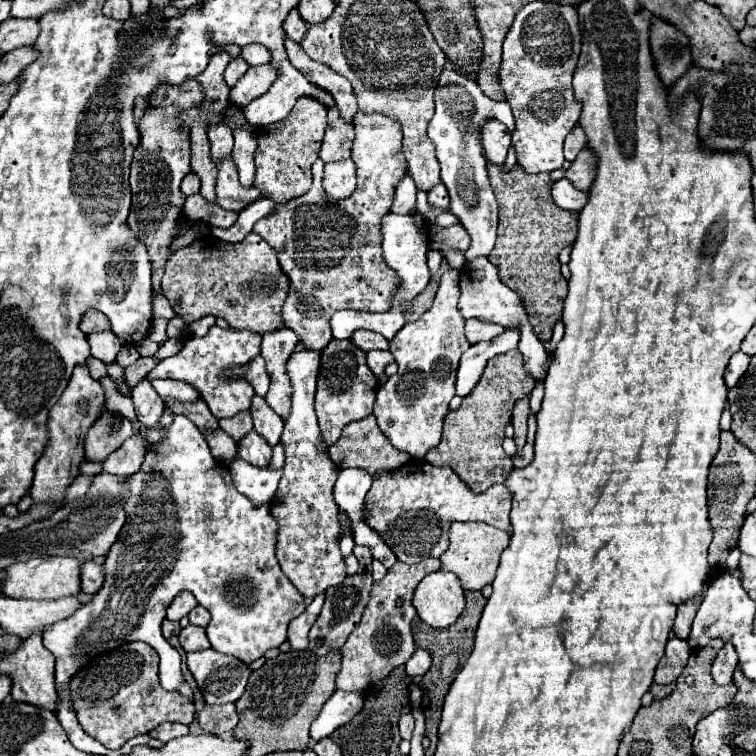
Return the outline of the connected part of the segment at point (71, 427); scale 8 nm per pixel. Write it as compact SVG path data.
M77 364L59 402L49 410L49 420L47 420L49 442L43 450L43 456L35 464L35 478L31 486L33 502L41 502L41 500L61 502L65 488L79 474L77 466L83 460L83 440L85 440L87 428L101 414L103 402L105 402L105 394L101 384L95 378L91 378L89 368L85 364Z

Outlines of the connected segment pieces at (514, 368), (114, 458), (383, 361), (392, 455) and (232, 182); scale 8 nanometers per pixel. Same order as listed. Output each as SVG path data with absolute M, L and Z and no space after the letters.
M509 350L491 358L473 392L463 398L459 410L449 412L443 420L443 438L435 450L427 452L425 460L435 466L451 466L473 492L485 492L489 486L505 482L513 470L513 460L501 446L505 438L505 424L511 420L513 404L519 398L529 396L535 382L537 380L527 374L519 350Z
M131 436L129 440L123 442L119 450L115 450L103 462L103 470L115 476L129 476L139 470L145 450L147 450L147 442L141 436Z
M371 350L371 352L369 352L369 368L375 370L375 374L379 376L381 382L387 380L387 376L383 376L383 368L385 368L387 364L391 364L393 360L395 360L395 358L393 358L393 354L391 354L389 350Z
M367 416L359 422L351 422L343 428L343 434L339 438L339 442L331 444L331 448L327 450L331 460L335 462L337 468L349 468L349 466L359 466L369 470L369 474L379 474L379 472L391 472L403 464L407 464L411 460L409 454L403 454L401 450L395 450L391 446L391 442L387 442L387 436L381 434L381 430L377 428L375 416Z
M231 156L215 162L217 166L217 204L225 210L243 210L249 202L261 198L255 188L243 188L237 180L237 166Z

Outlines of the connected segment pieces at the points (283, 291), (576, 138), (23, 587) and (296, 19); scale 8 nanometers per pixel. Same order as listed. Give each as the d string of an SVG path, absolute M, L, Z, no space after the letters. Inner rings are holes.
M251 232L237 244L209 236L177 250L167 260L161 290L175 314L183 318L187 326L211 314L223 318L231 328L249 328L257 334L265 334L283 328L281 306L287 298L289 282L277 262L275 250L259 238L259 234Z
M577 124L577 126L567 134L567 138L565 138L565 160L569 160L569 162L575 160L575 156L579 154L579 150L583 150L585 144L587 144L585 138L587 138L587 136L585 136L581 124Z
M45 556L31 558L29 562L17 562L5 568L5 578L1 584L1 592L11 598L65 598L79 592L79 560L77 558L61 558L61 556Z
M291 10L291 14L287 14L287 18L285 18L285 22L283 22L283 30L285 30L285 34L287 34L291 40L301 42L301 38L305 36L307 26L305 26L305 22L303 22L303 18L299 16L297 10Z

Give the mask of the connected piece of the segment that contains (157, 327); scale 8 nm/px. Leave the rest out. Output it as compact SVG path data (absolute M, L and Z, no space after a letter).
M158 321L151 323L149 337L160 346L167 340L166 325L167 324L158 324Z

